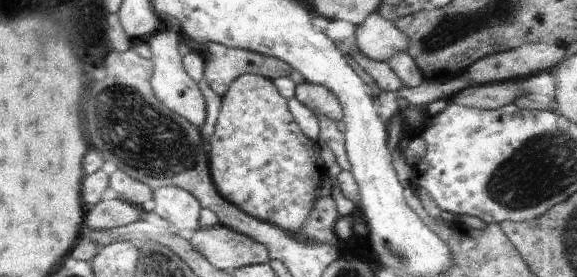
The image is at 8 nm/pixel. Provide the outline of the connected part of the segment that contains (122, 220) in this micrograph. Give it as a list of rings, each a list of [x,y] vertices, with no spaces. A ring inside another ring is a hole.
[[[123,200],[99,202],[85,218],[85,226],[89,230],[111,230],[113,228],[133,224],[141,220],[144,210]]]

